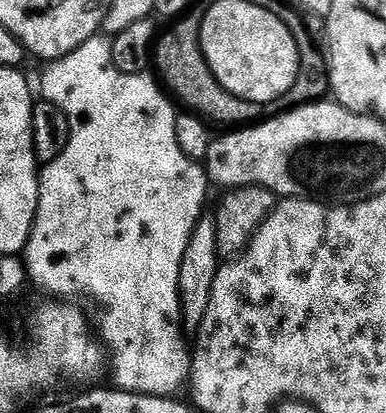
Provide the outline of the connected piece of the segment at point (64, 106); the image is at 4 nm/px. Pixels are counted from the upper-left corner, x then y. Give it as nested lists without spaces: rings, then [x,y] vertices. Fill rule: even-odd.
[[[96,36],[85,40],[81,48],[69,52],[69,56],[56,58],[42,68],[43,75],[37,82],[37,90],[42,101],[57,104],[61,112],[69,120],[69,144],[65,144],[65,152],[57,156],[57,160],[46,163],[39,175],[39,207],[35,213],[35,223],[27,241],[27,247],[22,252],[22,260],[27,265],[27,276],[32,283],[44,286],[51,296],[71,296],[67,294],[84,294],[95,302],[103,305],[103,334],[113,346],[115,352],[115,382],[121,390],[134,394],[157,394],[171,396],[176,393],[179,385],[188,381],[191,373],[191,354],[183,347],[183,330],[181,327],[181,311],[179,309],[179,277],[181,276],[181,256],[185,256],[185,248],[195,231],[195,225],[204,217],[203,205],[207,202],[207,186],[209,179],[207,171],[200,163],[194,162],[185,152],[181,152],[181,144],[177,144],[175,120],[177,110],[171,107],[172,99],[161,89],[160,83],[154,77],[147,78],[146,73],[122,74],[111,65],[112,39],[107,36]]]

